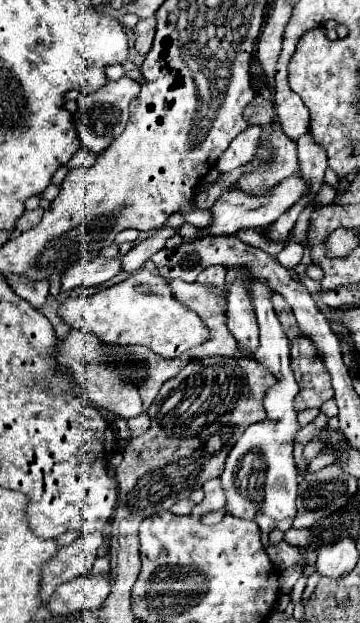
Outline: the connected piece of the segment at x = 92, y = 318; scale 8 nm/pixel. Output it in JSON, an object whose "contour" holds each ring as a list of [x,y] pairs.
{"contour":[[[143,268],[131,274],[127,280],[113,284],[111,288],[103,288],[89,296],[67,298],[57,312],[65,324],[95,334],[103,344],[147,346],[163,358],[175,358],[183,354],[183,350],[199,346],[207,338],[201,318],[175,302],[165,278]]]}

